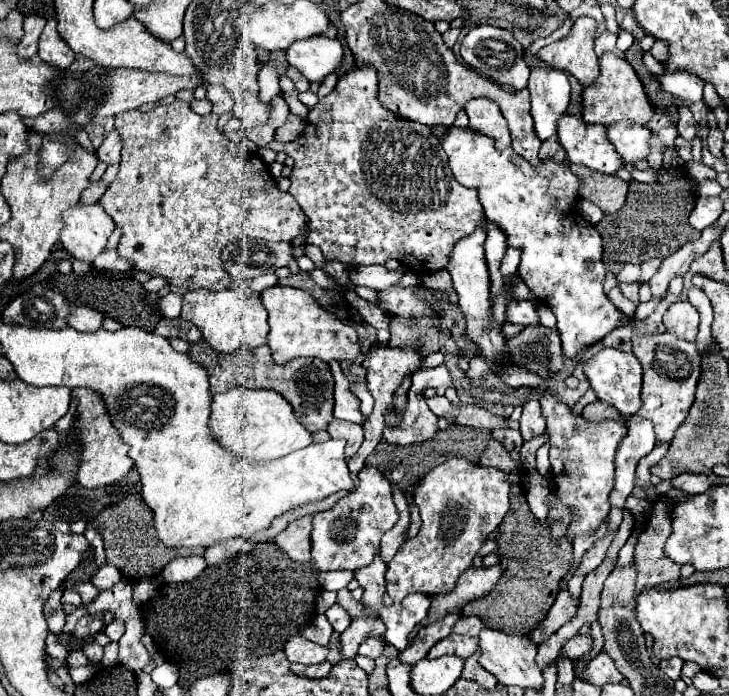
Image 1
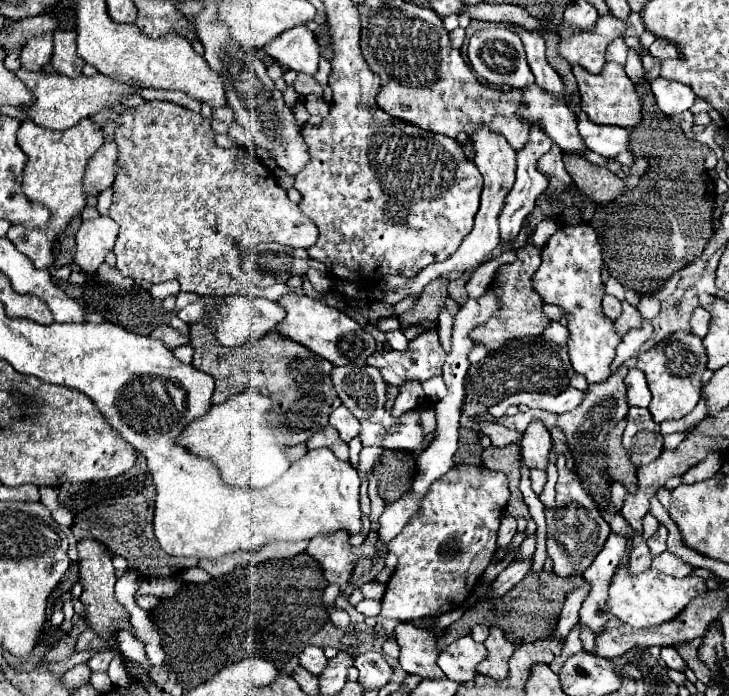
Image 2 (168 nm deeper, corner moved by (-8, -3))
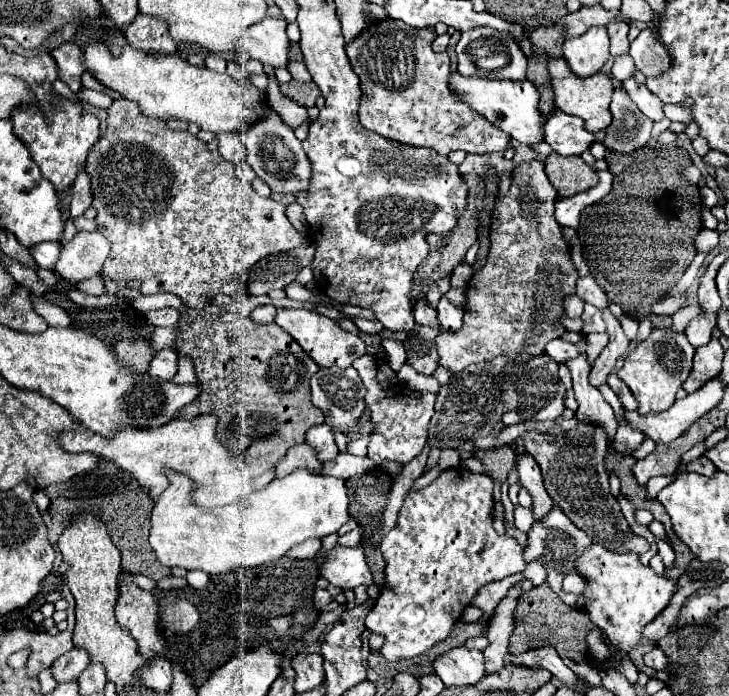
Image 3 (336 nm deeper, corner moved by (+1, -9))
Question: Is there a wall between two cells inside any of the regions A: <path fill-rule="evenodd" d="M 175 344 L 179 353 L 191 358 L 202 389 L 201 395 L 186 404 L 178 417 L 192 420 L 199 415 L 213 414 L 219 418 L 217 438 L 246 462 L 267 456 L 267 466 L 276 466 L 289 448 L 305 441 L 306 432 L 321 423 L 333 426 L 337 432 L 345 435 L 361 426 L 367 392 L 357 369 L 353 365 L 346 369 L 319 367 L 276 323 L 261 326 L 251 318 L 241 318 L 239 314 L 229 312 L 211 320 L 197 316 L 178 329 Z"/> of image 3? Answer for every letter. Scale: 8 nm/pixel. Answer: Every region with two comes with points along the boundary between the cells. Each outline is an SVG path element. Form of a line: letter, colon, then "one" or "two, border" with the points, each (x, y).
A: two, border (320, 367), (310, 378), (309, 386), (311, 400), (323, 413), (324, 422)

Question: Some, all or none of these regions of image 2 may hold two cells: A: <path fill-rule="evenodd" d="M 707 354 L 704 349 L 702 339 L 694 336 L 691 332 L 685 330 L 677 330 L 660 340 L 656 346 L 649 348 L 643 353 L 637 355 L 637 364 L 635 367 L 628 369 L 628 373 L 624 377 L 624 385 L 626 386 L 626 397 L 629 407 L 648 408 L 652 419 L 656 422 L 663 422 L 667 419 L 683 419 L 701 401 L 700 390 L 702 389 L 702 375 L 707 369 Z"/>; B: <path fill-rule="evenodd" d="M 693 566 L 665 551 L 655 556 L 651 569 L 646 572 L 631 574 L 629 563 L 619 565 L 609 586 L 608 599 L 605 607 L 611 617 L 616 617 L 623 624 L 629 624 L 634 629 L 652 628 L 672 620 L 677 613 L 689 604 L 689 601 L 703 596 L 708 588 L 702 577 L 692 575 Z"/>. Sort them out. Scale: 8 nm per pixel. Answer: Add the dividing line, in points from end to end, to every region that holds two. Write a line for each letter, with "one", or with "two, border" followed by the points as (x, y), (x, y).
A: two, border (635, 367), (643, 373), (650, 393), (650, 401), (647, 407)
B: two, border (651, 569), (653, 568), (675, 577), (691, 575)

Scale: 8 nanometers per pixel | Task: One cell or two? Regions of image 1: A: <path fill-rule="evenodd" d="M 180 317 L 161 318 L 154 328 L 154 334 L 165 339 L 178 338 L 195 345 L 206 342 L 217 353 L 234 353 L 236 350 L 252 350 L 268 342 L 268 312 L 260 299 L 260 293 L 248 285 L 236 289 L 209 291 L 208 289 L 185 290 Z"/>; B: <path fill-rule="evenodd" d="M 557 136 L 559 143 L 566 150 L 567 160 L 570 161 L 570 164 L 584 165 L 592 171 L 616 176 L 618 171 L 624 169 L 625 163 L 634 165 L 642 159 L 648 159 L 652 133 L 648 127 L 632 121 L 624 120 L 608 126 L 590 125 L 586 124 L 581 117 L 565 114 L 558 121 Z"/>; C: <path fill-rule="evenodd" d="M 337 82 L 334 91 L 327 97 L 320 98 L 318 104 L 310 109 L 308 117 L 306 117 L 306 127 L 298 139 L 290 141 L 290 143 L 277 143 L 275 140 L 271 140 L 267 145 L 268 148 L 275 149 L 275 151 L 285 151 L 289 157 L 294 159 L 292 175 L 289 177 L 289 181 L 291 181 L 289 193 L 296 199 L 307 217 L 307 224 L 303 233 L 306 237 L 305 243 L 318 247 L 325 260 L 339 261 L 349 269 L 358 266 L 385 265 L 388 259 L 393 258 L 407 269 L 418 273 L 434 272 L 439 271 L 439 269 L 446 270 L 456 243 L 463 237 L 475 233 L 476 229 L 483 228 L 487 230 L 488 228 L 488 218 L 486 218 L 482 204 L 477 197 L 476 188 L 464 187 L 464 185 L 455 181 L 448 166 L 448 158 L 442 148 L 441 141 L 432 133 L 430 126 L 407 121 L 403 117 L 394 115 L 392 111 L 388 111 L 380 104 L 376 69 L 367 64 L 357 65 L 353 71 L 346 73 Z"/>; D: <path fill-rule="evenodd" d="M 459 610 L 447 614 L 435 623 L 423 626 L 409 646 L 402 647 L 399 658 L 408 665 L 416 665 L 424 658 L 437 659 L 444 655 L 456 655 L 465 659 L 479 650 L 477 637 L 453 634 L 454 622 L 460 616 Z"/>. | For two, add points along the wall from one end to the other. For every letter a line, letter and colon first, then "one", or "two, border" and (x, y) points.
A: two, border (180, 317), (191, 322), (199, 330), (203, 339)
B: two, border (607, 126), (607, 136), (625, 162)
C: one
D: two, border (452, 634), (450, 633), (438, 640), (427, 651), (427, 657)

